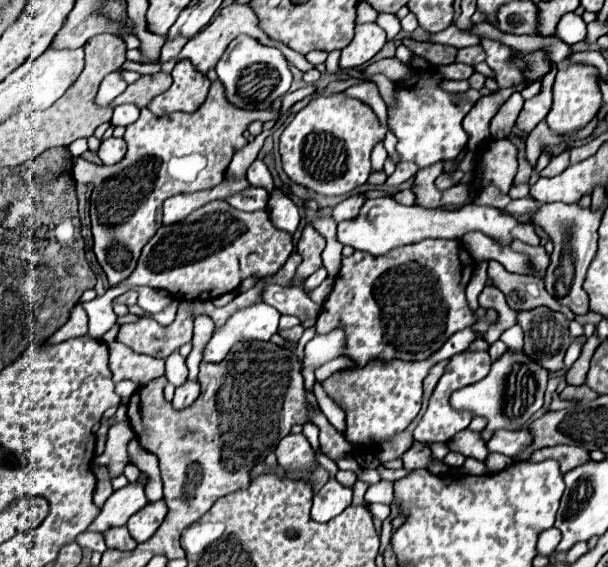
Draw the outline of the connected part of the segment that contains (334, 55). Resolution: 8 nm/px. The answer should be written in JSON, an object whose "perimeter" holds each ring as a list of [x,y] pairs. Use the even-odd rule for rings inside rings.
{"perimeter":[[[335,50],[328,54],[328,57],[325,61],[326,64],[326,71],[323,73],[326,76],[332,75],[337,73],[339,69],[339,57],[341,51]]]}

